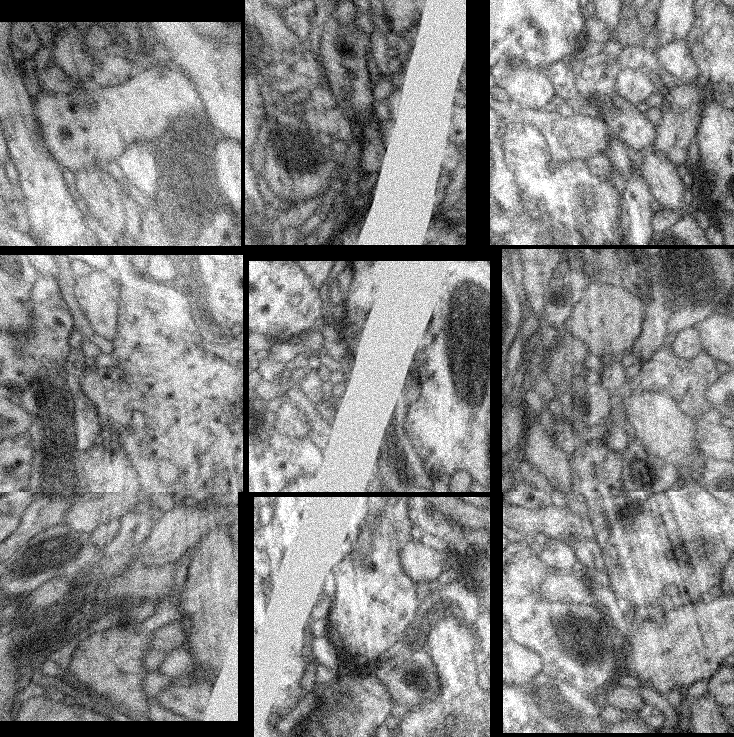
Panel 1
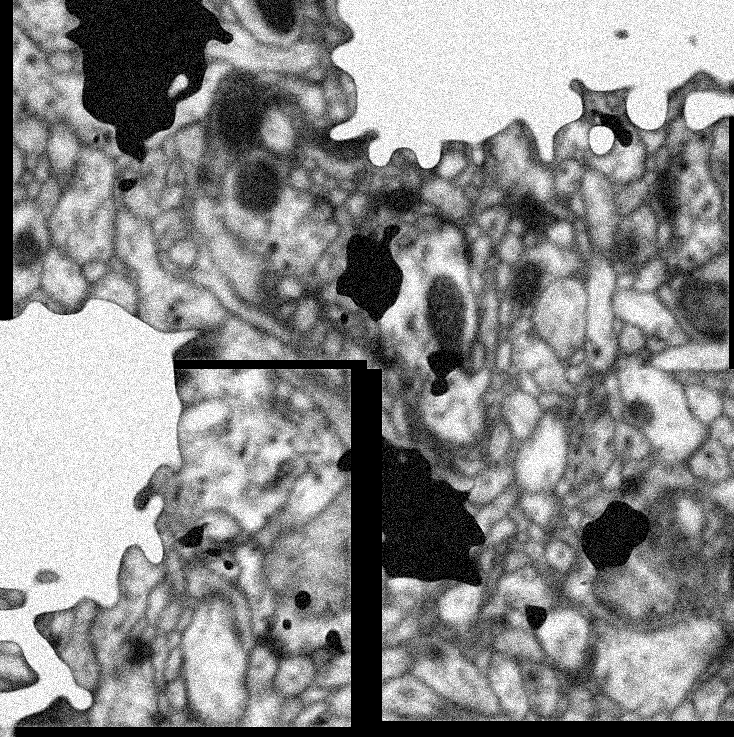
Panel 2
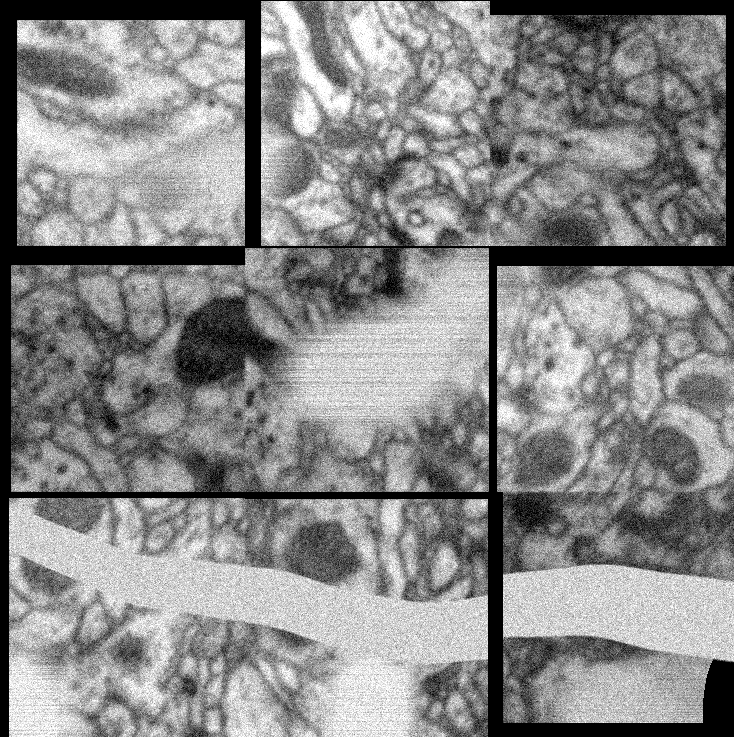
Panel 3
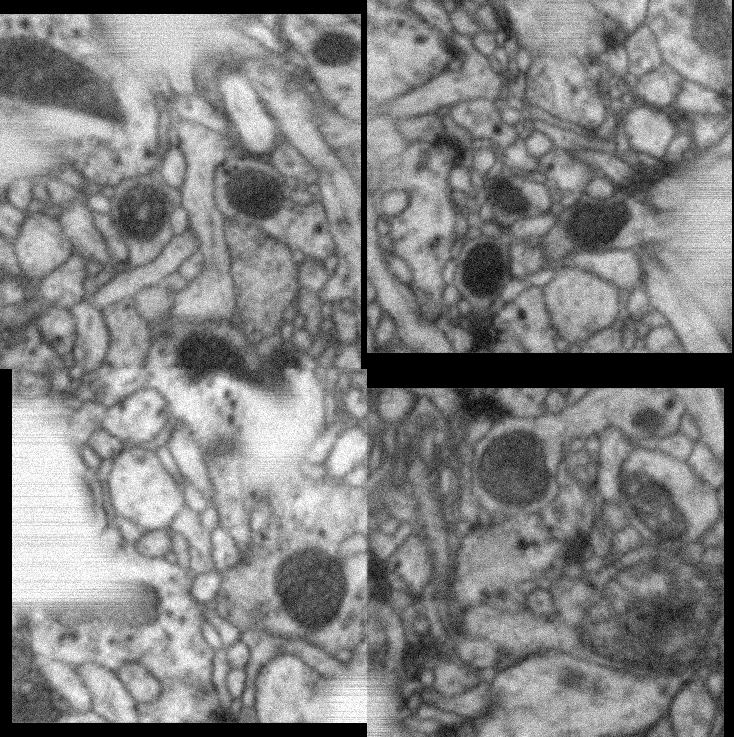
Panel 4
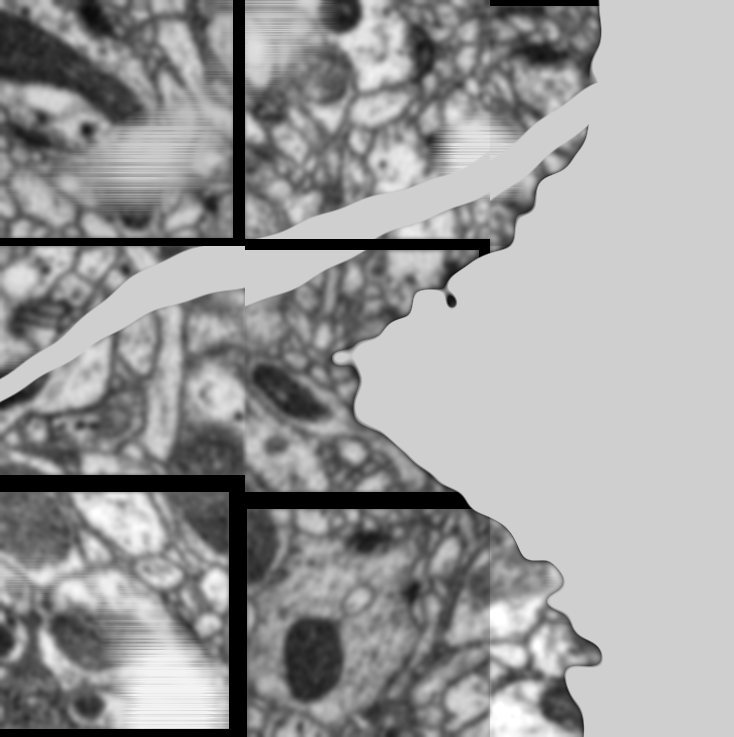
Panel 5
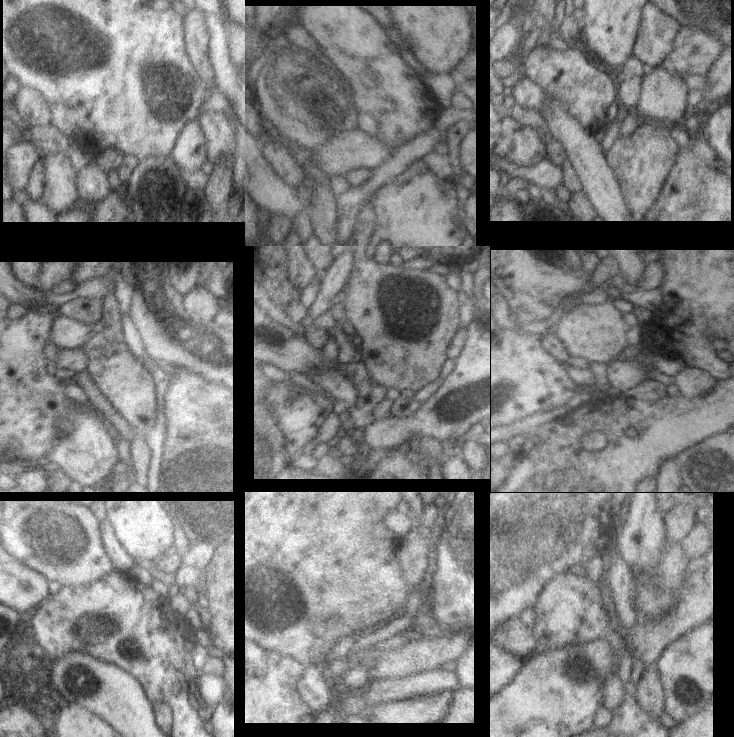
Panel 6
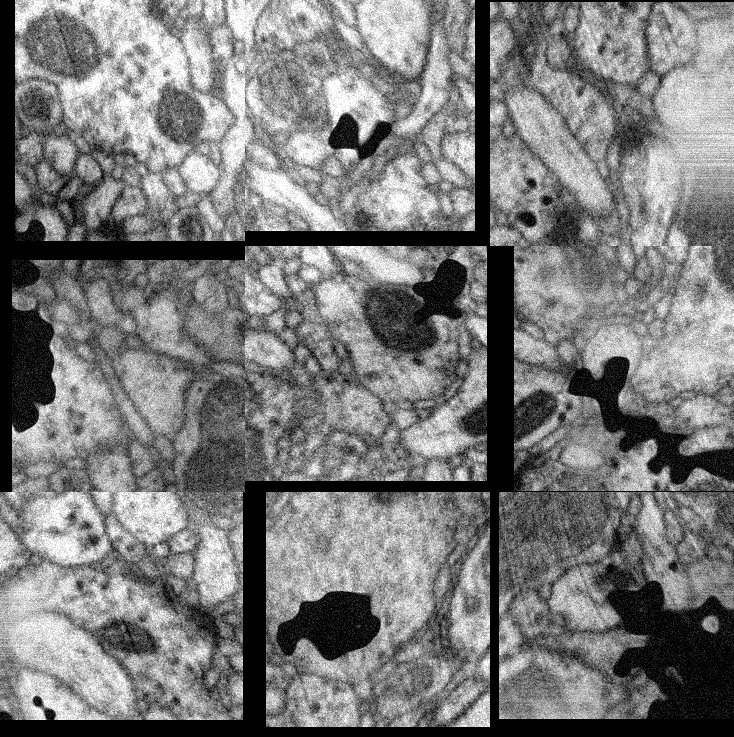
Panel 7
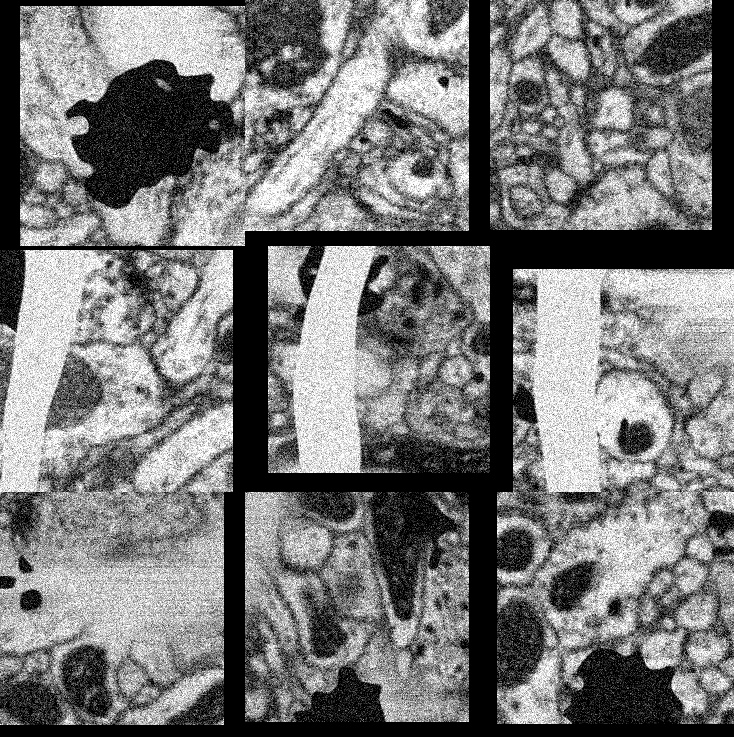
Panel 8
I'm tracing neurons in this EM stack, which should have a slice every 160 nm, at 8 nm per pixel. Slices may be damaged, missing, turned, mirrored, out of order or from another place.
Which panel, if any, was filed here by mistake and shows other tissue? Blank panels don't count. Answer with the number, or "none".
8

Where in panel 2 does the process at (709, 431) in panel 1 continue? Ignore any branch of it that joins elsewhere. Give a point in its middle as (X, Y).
(704, 405)

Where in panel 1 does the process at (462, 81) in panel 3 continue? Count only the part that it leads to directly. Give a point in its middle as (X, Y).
(456, 122)

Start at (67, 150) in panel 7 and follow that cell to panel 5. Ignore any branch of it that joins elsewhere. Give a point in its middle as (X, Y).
(39, 198)

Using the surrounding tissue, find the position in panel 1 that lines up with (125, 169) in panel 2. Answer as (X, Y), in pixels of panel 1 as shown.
(82, 195)

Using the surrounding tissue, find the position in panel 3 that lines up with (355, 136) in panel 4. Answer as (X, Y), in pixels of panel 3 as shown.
(374, 118)

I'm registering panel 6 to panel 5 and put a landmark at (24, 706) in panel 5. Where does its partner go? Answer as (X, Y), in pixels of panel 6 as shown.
(20, 686)

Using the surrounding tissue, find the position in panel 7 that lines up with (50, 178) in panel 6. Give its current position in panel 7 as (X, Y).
(56, 169)

